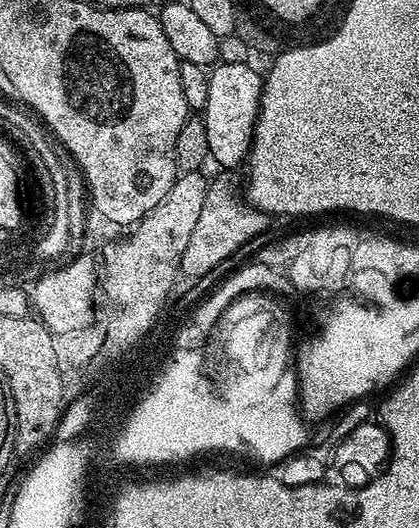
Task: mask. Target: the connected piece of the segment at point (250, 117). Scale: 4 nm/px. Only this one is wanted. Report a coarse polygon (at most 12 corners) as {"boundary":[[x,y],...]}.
{"boundary":[[208,70],[202,117],[217,167],[245,165],[260,111],[261,71]]}

